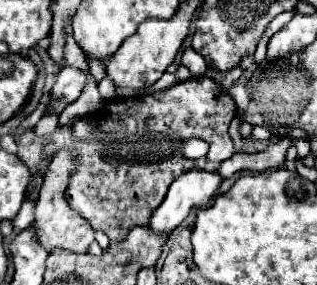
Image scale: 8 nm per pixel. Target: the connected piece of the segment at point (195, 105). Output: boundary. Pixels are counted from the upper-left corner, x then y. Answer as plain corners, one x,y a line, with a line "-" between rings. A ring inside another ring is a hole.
197,76
155,94
115,98
107,102
101,112
105,122
99,126
91,142
73,140
69,126
61,128
49,138
37,138
33,132
25,132
17,140
17,154
27,164
31,174
37,166
45,166
45,162
41,162
43,144
49,144
51,152
67,146
79,154
81,164
69,178
67,186
69,204
83,218
91,218
91,226
95,230
103,230
109,240
123,240
131,228
145,226
149,222
151,212
163,202
167,188
177,176
189,170
215,172
223,160
233,156
235,150
229,136
229,122
235,114
237,106
227,90
209,76
-
115,124
119,128
117,132
-
189,136
203,136
203,140
209,144
207,156
189,160
181,154
179,140
187,140
-
157,154
167,154
167,158
149,160
159,158

